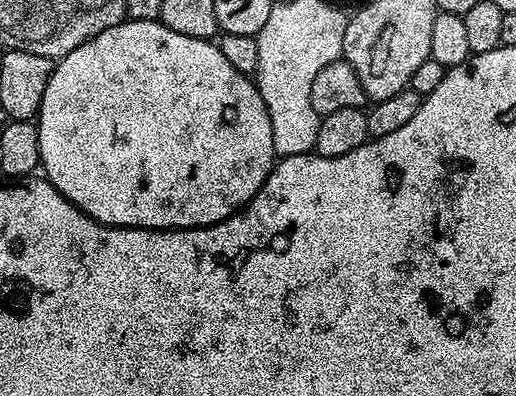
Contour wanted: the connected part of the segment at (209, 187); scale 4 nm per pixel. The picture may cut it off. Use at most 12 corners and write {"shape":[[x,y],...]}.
{"shape":[[123,21],[47,80],[40,169],[104,226],[193,230],[275,165],[220,45]]}

